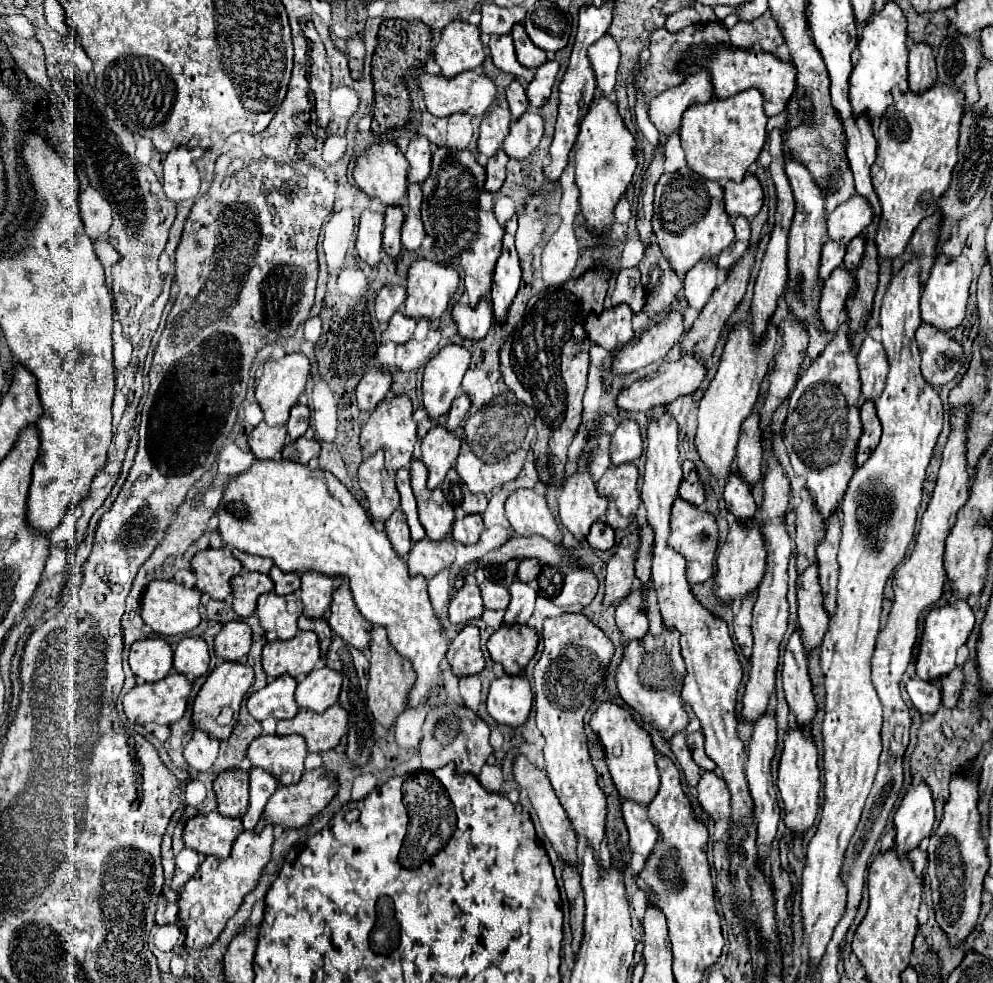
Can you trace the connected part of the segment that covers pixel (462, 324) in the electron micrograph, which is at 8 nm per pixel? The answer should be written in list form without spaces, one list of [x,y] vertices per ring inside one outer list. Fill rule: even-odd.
[[[480,300],[476,308],[454,304],[452,318],[458,324],[460,338],[472,338],[472,340],[482,340],[488,334],[494,320],[488,300]]]

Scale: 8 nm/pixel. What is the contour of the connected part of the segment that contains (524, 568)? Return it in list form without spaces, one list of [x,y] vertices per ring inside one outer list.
[[[526,558],[526,560],[520,562],[520,568],[518,568],[518,580],[528,584],[528,582],[532,582],[532,580],[538,578],[540,570],[542,570],[542,566],[540,566],[540,562],[538,562],[536,558]]]

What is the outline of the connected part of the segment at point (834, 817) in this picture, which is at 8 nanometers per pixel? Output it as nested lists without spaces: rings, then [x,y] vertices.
[[[916,254],[892,276],[880,308],[882,344],[890,360],[886,388],[880,400],[874,402],[882,422],[882,438],[870,458],[856,468],[840,504],[844,524],[838,552],[838,610],[830,618],[828,632],[820,646],[826,684],[826,714],[822,724],[824,806],[818,830],[808,844],[802,874],[802,914],[808,934],[808,962],[812,964],[820,962],[834,926],[844,914],[846,888],[840,880],[842,858],[858,826],[882,752],[882,708],[872,684],[870,660],[876,636],[880,634],[884,586],[914,538],[916,516],[922,502],[922,482],[944,424],[942,400],[920,374],[920,352],[914,340],[916,328],[922,324],[920,296],[920,254]]]

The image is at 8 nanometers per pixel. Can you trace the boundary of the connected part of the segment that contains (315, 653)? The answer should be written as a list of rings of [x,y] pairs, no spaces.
[[[298,632],[294,640],[272,640],[262,650],[262,668],[266,676],[278,678],[290,674],[292,678],[306,676],[320,660],[318,636],[312,632]]]

